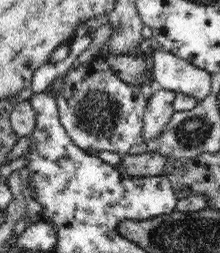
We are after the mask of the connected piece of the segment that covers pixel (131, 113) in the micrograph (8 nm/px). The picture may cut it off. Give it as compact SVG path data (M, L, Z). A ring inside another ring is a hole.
M94 58L91 63L83 66L74 64L65 74L64 88L59 95L52 93L50 88L47 88L46 91L56 97L60 122L63 124L70 140L77 147L87 152L93 149L96 151L113 151L113 153L119 153L120 155L129 154L139 148L140 131L144 120L143 114L148 105L148 99L143 96L143 92L139 88L121 81L102 58Z

